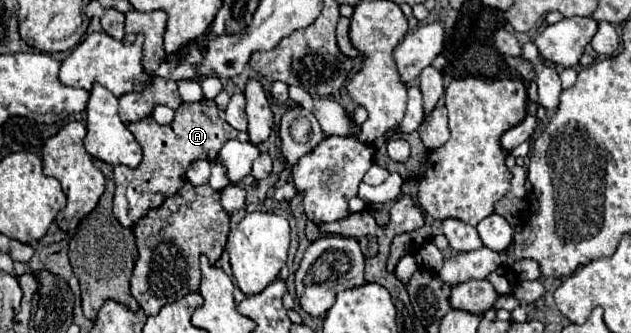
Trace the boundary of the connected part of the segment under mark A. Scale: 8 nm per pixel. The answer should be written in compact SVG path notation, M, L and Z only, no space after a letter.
M208 101L182 103L174 111L174 119L168 125L160 125L152 117L146 117L146 119L140 119L138 123L128 123L126 127L142 145L144 159L136 169L130 169L130 167L114 169L116 193L114 193L112 211L114 211L114 217L124 227L134 227L134 223L140 217L144 217L148 209L158 207L168 195L174 195L184 185L184 175L190 163L198 159L214 161L222 145L230 139L248 141L248 135L230 127L228 121L224 119L224 111L220 111L214 103L208 103Z

